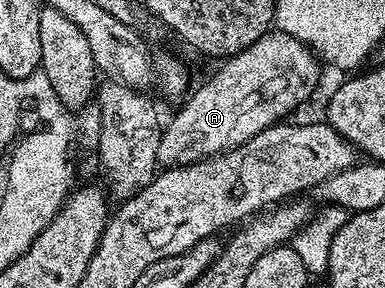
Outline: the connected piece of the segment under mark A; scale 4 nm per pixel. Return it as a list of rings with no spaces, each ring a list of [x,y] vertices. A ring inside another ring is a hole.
[[[278,30],[264,32],[257,42],[243,48],[235,56],[226,57],[220,64],[223,65],[196,92],[194,89],[180,103],[184,104],[176,110],[175,117],[168,124],[166,121],[157,146],[158,163],[164,169],[180,168],[183,164],[195,164],[210,156],[218,156],[221,152],[249,142],[249,138],[261,134],[261,130],[286,121],[294,108],[301,107],[314,94],[321,69],[320,61],[307,45]]]

